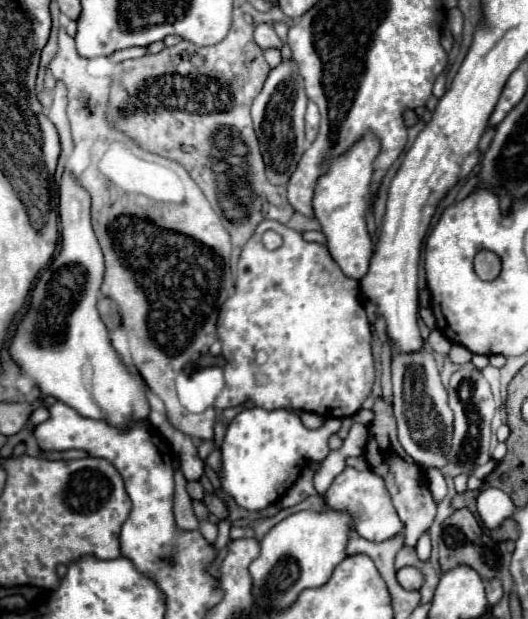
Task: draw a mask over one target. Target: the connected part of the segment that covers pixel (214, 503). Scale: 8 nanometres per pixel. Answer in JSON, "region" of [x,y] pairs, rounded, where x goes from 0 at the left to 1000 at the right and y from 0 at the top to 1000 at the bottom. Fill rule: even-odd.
{"region":[[[388,796],[388,803],[384,803],[384,813],[388,813],[388,819],[396,822],[396,829],[403,829],[411,838],[426,838],[426,835],[430,835],[430,822],[426,822],[422,809],[419,809],[411,800]]]}

